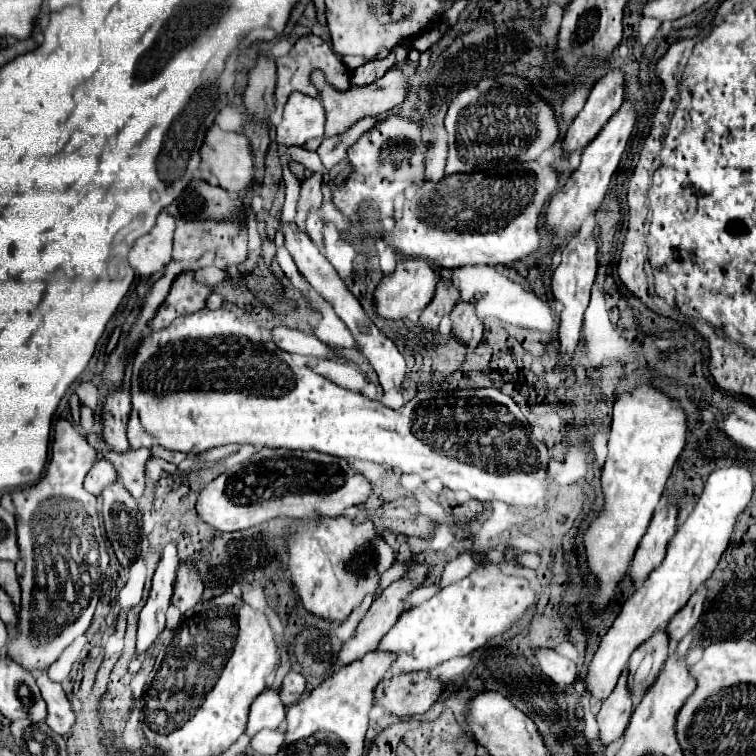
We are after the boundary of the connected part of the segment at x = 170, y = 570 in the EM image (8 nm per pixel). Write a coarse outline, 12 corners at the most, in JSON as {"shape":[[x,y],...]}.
{"shape":[[175,544],[163,548],[151,594],[139,614],[137,654],[165,630],[179,566]]}

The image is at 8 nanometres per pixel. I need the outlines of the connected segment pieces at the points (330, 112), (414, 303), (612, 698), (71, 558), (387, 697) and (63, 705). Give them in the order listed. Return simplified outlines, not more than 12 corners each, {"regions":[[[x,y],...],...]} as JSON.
{"regions":[[[399,68],[367,86],[337,90],[311,74],[327,120],[325,136],[305,142],[317,150],[357,120],[393,110],[409,88]],[[397,260],[375,288],[377,316],[403,320],[431,302],[429,262]],[[627,672],[597,714],[599,742],[609,746],[629,724]],[[59,418],[17,518],[19,638],[49,668],[89,628],[109,564],[97,450]],[[425,672],[385,676],[375,704],[393,716],[425,714],[443,682]],[[37,674],[47,702],[47,724],[57,734],[71,730],[75,714],[61,684]]]}

